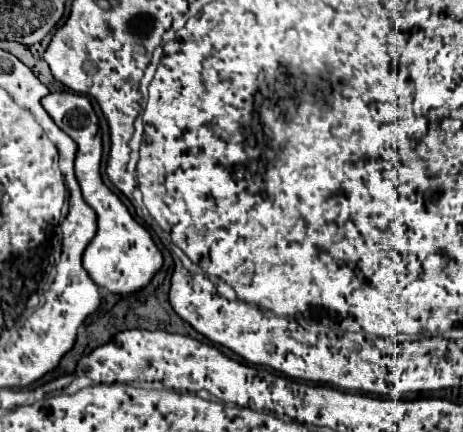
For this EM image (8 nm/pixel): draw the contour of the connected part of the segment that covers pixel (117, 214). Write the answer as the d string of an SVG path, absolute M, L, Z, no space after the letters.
M60 92L60 94L48 94L42 100L42 106L52 116L52 120L58 124L62 132L66 132L76 144L76 178L82 188L82 196L88 202L88 206L96 212L96 236L88 244L84 252L84 268L92 276L92 280L108 288L116 294L130 294L140 288L144 288L156 270L162 266L162 252L154 244L150 232L142 228L126 210L126 206L120 202L120 198L104 184L100 174L100 162L102 162L102 136L98 130L98 116L92 108L92 102L84 94L76 92Z

